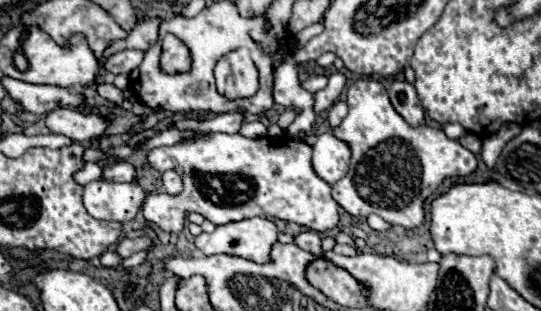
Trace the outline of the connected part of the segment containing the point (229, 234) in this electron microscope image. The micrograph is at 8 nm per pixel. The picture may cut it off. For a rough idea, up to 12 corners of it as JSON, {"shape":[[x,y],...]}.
{"shape":[[264,217],[216,225],[194,243],[206,255],[268,261],[278,237]]}

